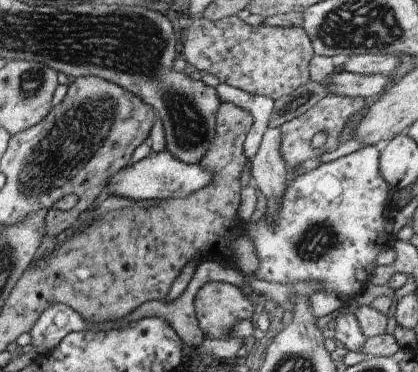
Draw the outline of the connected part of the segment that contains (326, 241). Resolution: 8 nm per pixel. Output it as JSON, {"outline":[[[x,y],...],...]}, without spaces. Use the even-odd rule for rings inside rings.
{"outline":[[[373,145],[362,147],[348,155],[340,156],[335,160],[321,163],[316,168],[307,170],[304,174],[299,175],[293,181],[288,184],[288,187],[283,193],[282,199],[280,200],[279,210],[276,211],[278,216],[273,220],[269,221],[265,216],[261,220],[258,220],[256,224],[244,224],[246,235],[248,239],[254,244],[255,252],[259,259],[259,266],[256,270],[256,278],[266,280],[268,282],[277,282],[280,284],[284,283],[296,283],[301,281],[309,280],[320,280],[325,284],[322,289],[325,292],[332,292],[339,299],[341,296],[353,296],[356,293],[358,295],[364,288],[364,282],[366,278],[371,274],[371,271],[376,267],[375,257],[379,254],[379,251],[385,246],[389,245],[389,241],[385,241],[383,236],[383,222],[389,221],[393,212],[393,201],[390,200],[387,207],[385,206],[385,197],[393,191],[392,187],[389,187],[383,182],[383,179],[379,176],[380,171],[378,170],[378,154],[380,147]]]}

